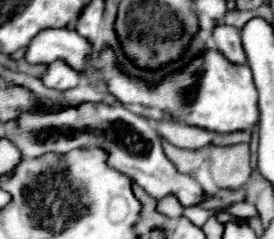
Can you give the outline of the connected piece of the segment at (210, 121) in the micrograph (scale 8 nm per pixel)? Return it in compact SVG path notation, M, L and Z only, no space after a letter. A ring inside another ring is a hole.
M42 29L30 43L24 53L24 61L30 65L50 65L54 61L64 61L78 73L86 73L94 69L98 79L108 87L108 91L124 105L138 103L144 107L156 107L164 115L194 127L202 127L216 133L232 133L240 129L254 127L258 123L258 103L256 103L256 87L252 81L252 71L248 65L230 63L220 51L204 49L202 55L194 57L184 69L178 69L164 79L160 79L154 87L144 79L128 75L124 67L118 63L116 51L112 47L104 47L100 51L82 37L76 29ZM188 93L192 99L188 101Z

